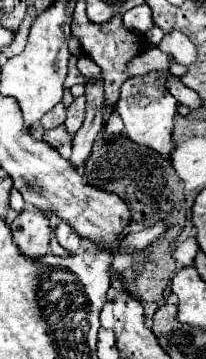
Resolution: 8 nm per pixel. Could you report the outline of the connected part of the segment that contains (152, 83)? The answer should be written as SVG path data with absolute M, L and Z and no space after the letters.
M170 70L132 76L122 84L120 100L116 104L116 110L126 124L128 138L160 152L166 158L170 158L170 136L172 136L172 118L174 118L174 96L166 88L168 78L172 78Z

